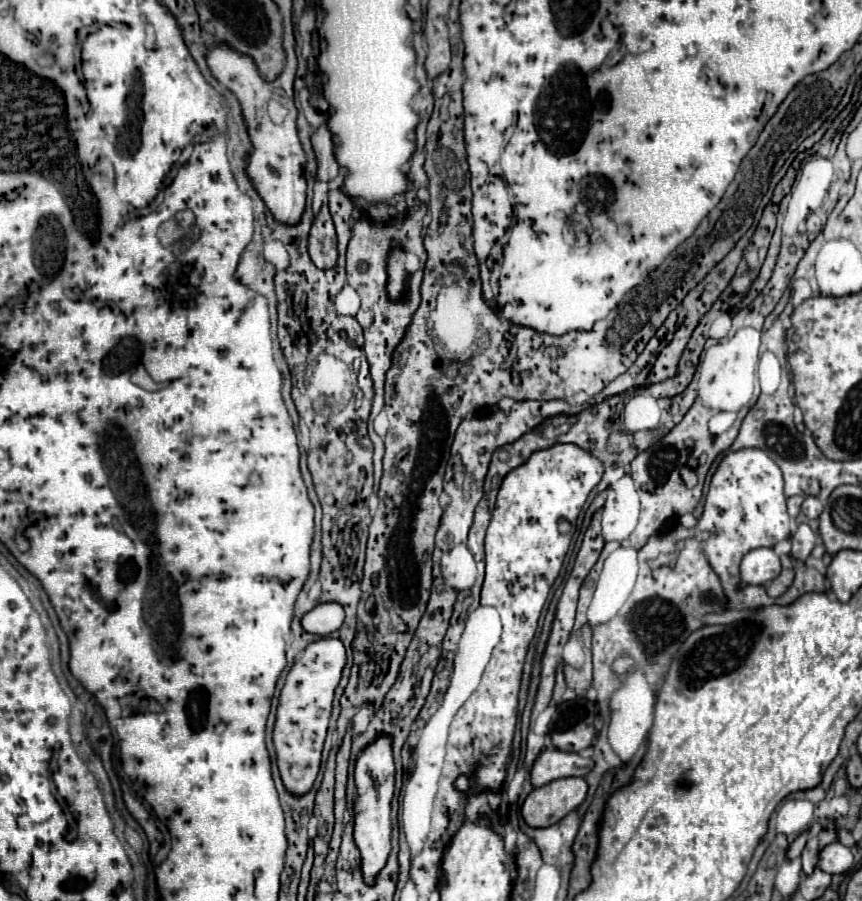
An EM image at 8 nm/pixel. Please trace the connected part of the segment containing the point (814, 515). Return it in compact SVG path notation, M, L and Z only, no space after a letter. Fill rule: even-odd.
M806 497L804 503L802 503L802 513L808 517L808 519L818 519L820 513L822 513L824 505L818 497Z

